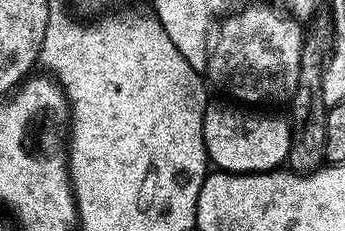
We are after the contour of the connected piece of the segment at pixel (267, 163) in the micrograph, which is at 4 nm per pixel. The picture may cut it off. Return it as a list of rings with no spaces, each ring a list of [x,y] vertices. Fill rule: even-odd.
[[[207,103],[202,119],[209,163],[224,172],[273,172],[281,169],[286,164],[290,145],[289,119],[285,115],[269,116],[266,110],[251,110],[246,106],[225,103]]]

